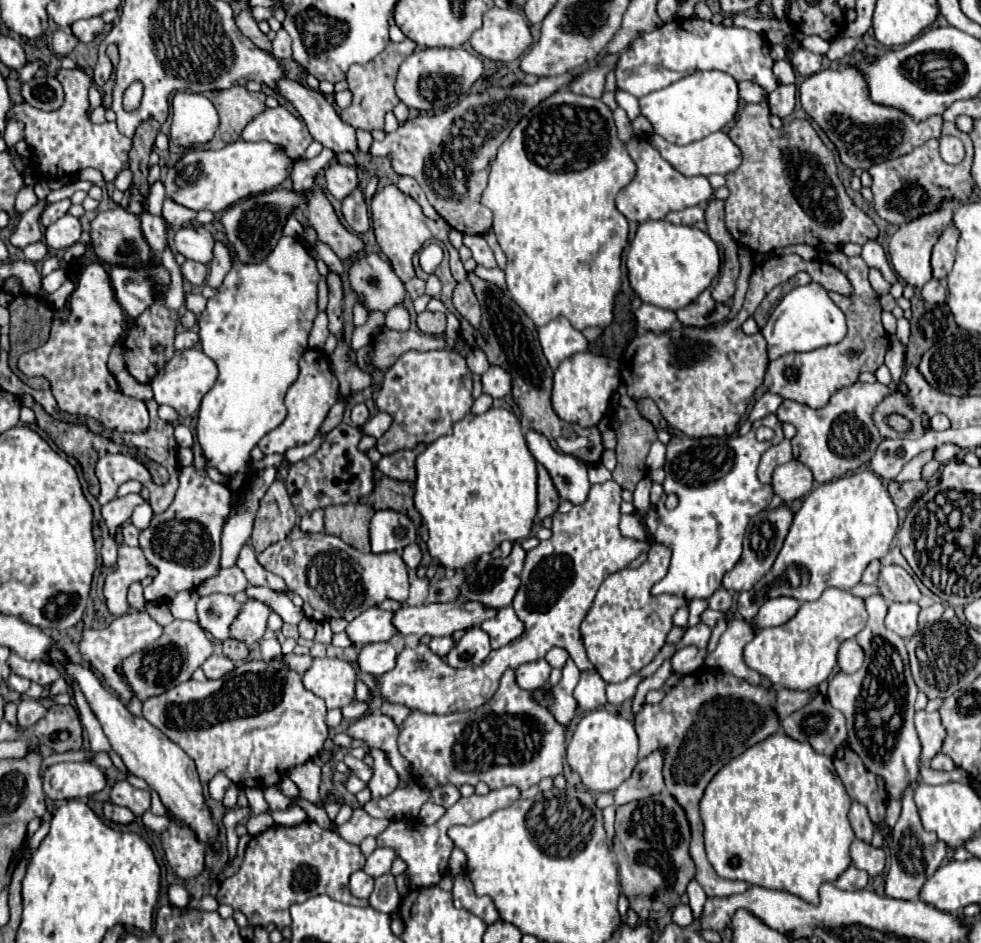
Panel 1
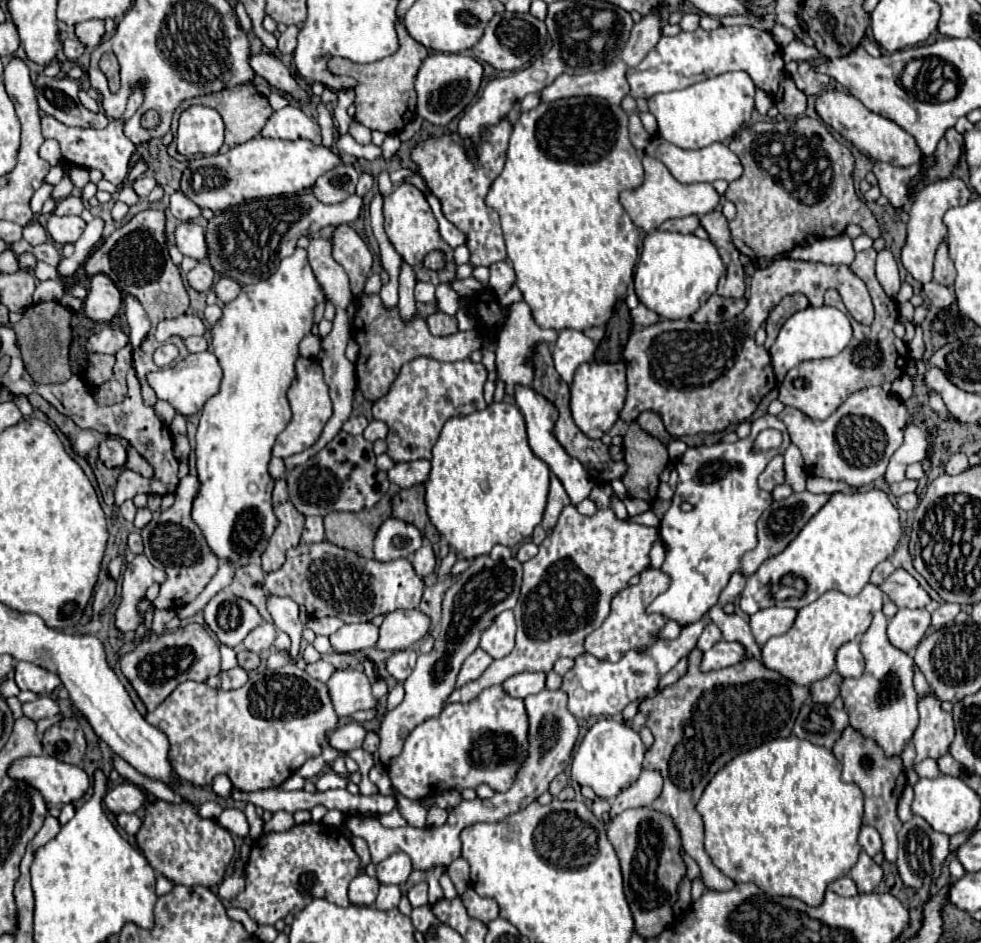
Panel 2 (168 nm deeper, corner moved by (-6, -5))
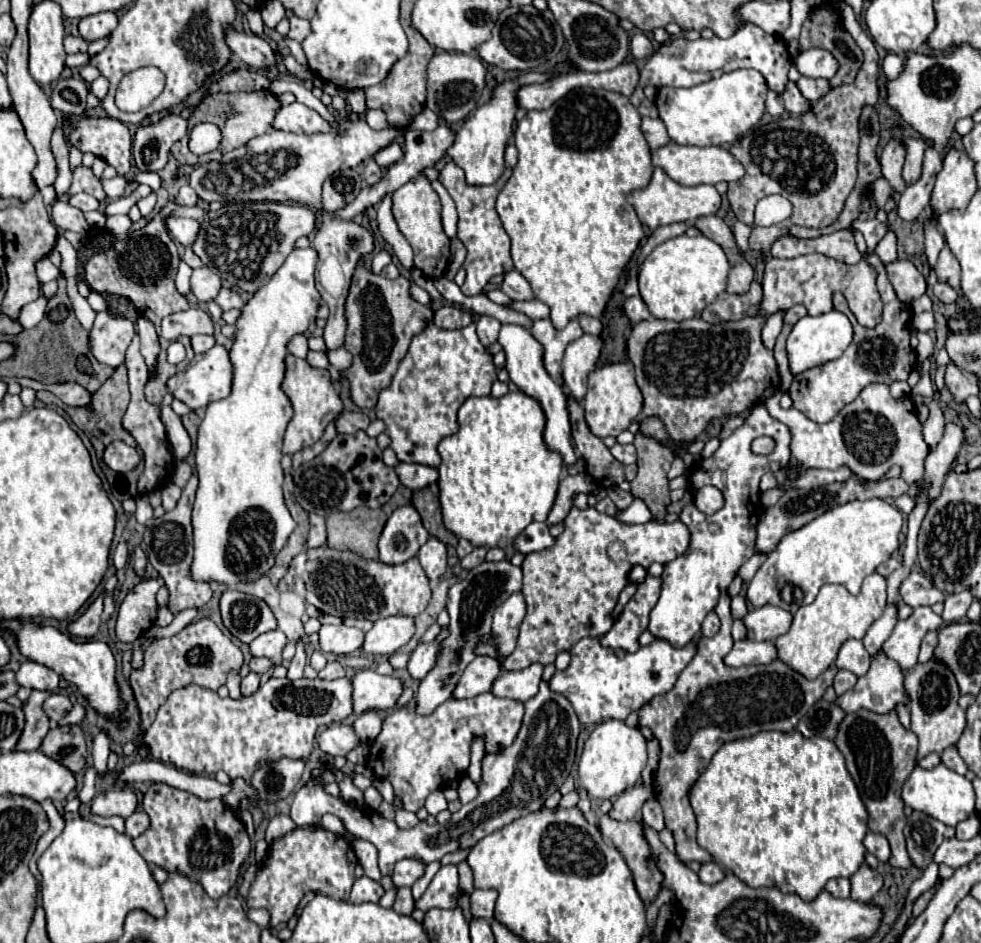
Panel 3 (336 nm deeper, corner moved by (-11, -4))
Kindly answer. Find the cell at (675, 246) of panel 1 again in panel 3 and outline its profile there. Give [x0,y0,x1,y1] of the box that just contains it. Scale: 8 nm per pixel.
[639,234,729,322]

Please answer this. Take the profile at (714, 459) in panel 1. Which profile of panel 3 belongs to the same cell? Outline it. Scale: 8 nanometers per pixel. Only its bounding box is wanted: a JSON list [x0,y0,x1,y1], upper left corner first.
[649,404,791,648]

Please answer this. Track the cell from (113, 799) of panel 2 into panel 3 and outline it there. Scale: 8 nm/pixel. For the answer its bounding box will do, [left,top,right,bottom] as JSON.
[91,790,137,818]

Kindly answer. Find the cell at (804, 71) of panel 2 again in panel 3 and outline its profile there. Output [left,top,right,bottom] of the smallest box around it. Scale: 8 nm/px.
[797,76,831,102]

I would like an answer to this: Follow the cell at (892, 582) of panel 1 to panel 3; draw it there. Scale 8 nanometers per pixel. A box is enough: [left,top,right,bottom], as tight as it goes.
[899,570,945,608]

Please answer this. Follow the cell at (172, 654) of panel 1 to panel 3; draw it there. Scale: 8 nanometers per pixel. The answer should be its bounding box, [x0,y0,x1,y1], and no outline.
[131,618,243,758]

